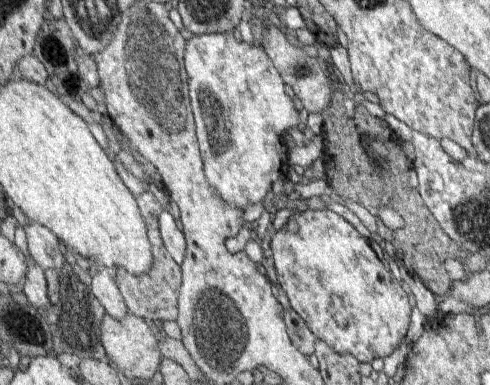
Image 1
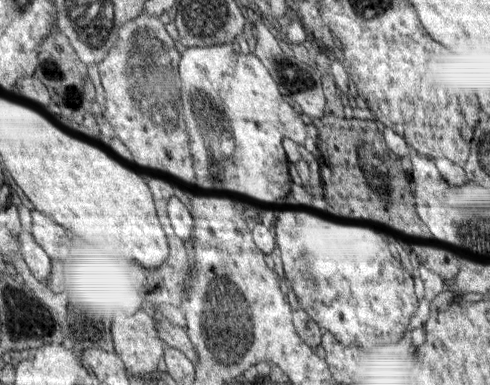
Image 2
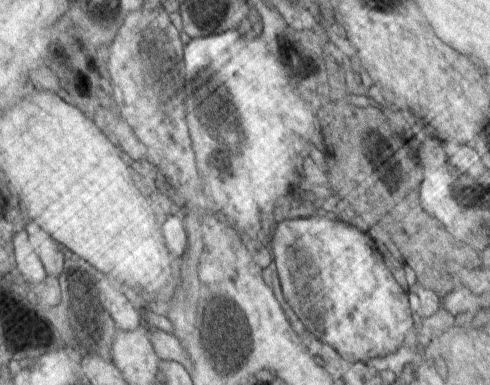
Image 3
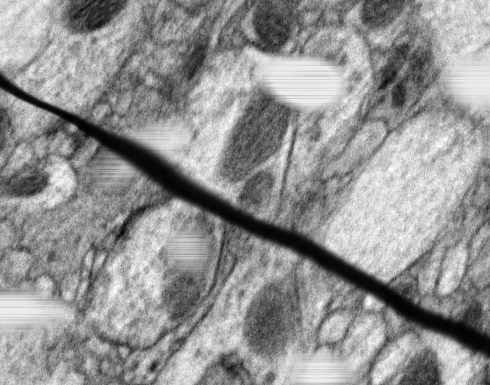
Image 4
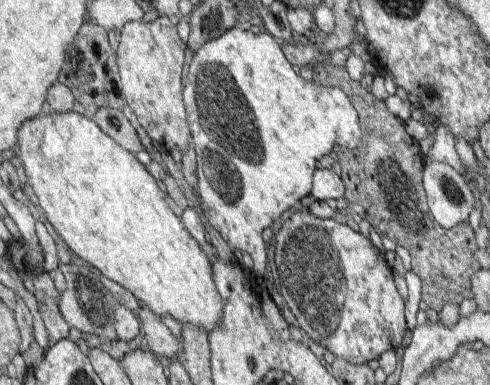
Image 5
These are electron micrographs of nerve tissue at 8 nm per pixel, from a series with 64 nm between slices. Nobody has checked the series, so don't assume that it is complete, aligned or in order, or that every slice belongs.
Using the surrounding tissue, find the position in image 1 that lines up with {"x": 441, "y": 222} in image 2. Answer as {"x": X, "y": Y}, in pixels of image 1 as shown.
{"x": 446, "y": 207}

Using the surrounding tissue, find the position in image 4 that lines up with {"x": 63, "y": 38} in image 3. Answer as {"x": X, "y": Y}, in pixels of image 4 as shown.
{"x": 423, "y": 44}

